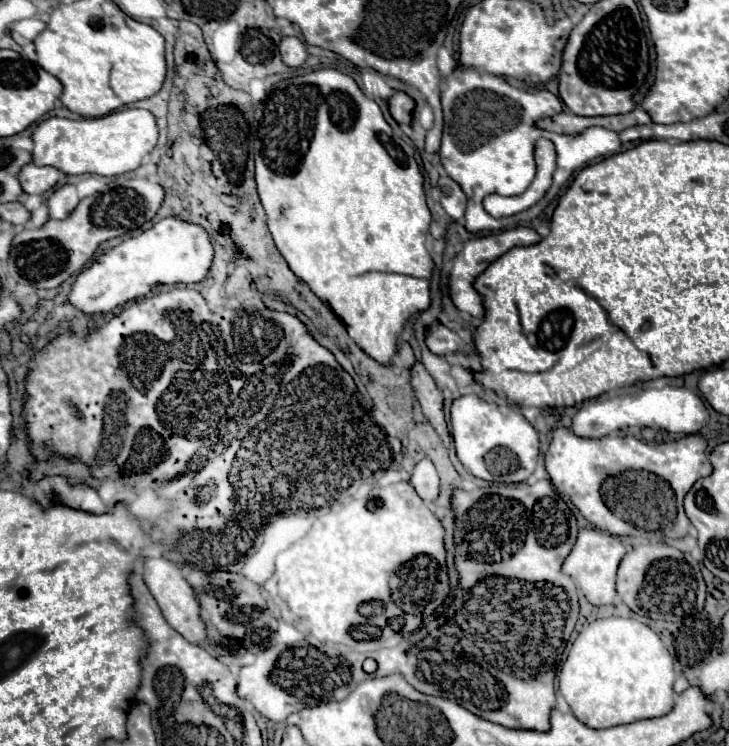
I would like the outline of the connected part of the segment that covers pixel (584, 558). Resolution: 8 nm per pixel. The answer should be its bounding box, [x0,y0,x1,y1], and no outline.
[562,529,626,605]

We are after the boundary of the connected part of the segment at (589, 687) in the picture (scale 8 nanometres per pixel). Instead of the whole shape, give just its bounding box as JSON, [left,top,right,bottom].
[558,617,674,729]

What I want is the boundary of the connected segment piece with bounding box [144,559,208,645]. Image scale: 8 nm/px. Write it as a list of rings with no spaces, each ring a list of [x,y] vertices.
[[[146,559],[144,561],[144,581],[150,589],[150,593],[154,595],[162,615],[166,617],[168,625],[172,629],[176,629],[186,641],[194,643],[194,645],[202,645],[208,641],[208,629],[204,619],[200,617],[200,599],[196,589],[184,579],[182,569],[178,565],[174,565],[172,561],[166,559]]]

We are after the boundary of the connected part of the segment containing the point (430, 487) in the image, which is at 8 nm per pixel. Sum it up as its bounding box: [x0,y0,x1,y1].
[410,459,438,503]

